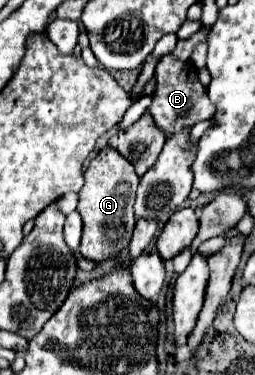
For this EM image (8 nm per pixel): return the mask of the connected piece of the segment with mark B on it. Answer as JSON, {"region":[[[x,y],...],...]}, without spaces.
{"region":[[[172,54],[164,56],[160,60],[160,64],[156,66],[156,92],[154,92],[154,100],[148,108],[148,112],[152,114],[156,126],[166,134],[174,134],[180,132],[182,128],[190,128],[200,120],[208,120],[214,116],[216,106],[210,102],[206,88],[200,84],[200,80],[196,78],[196,70],[190,62],[182,62],[176,60]]]}

